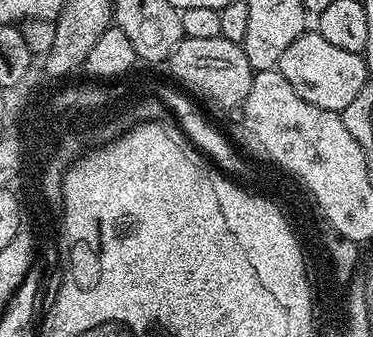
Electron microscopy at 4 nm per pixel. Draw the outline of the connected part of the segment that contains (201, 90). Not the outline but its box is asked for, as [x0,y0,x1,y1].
[168,37,255,110]

